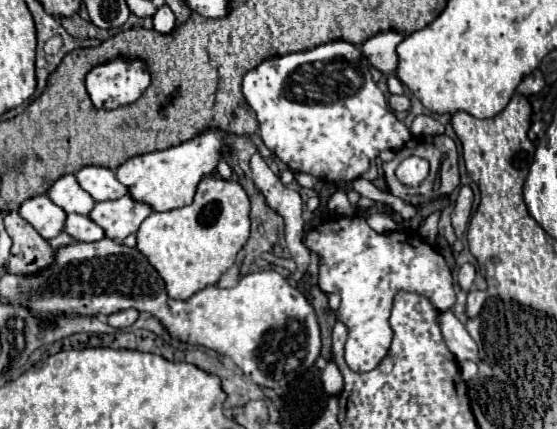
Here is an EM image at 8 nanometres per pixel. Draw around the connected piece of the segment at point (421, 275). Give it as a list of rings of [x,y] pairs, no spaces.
[[[360,215],[338,217],[310,231],[306,245],[322,259],[318,275],[320,289],[324,293],[338,293],[342,299],[338,319],[348,325],[346,363],[352,371],[370,371],[386,355],[392,343],[388,317],[396,291],[424,295],[436,309],[450,309],[456,301],[452,273],[444,257],[414,231],[392,231],[386,235],[372,231]]]

